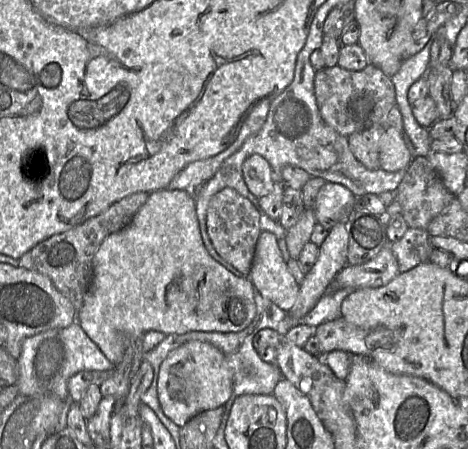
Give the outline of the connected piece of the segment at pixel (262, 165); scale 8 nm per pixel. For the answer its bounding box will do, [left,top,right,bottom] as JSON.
[242,154,274,198]

